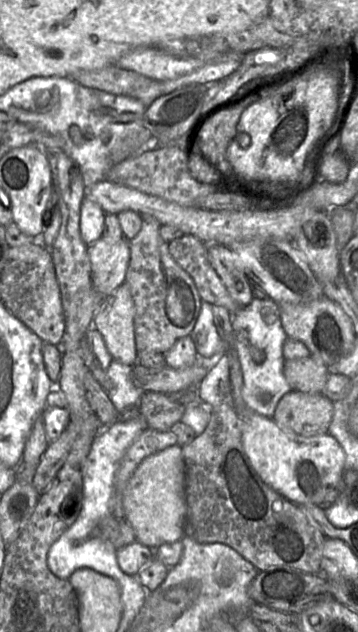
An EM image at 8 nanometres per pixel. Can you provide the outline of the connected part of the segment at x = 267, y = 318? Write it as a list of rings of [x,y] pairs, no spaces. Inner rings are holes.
[[[254,297],[245,306],[241,306],[232,314],[234,330],[234,349],[237,352],[243,373],[242,400],[244,408],[273,418],[276,406],[281,397],[291,390],[284,374],[283,344],[287,334],[282,326],[279,305],[271,298],[259,299]],[[251,348],[262,353],[262,361],[257,362],[251,355]],[[262,394],[271,394],[268,402],[262,401]]]

